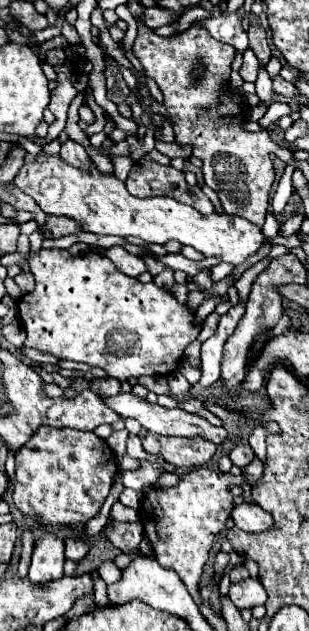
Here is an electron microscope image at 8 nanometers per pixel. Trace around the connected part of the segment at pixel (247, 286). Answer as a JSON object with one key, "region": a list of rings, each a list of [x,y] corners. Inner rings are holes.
{"region":[[[269,257],[248,268],[241,277],[235,282],[240,302],[246,302],[251,291],[252,284],[255,278],[269,265]]]}

